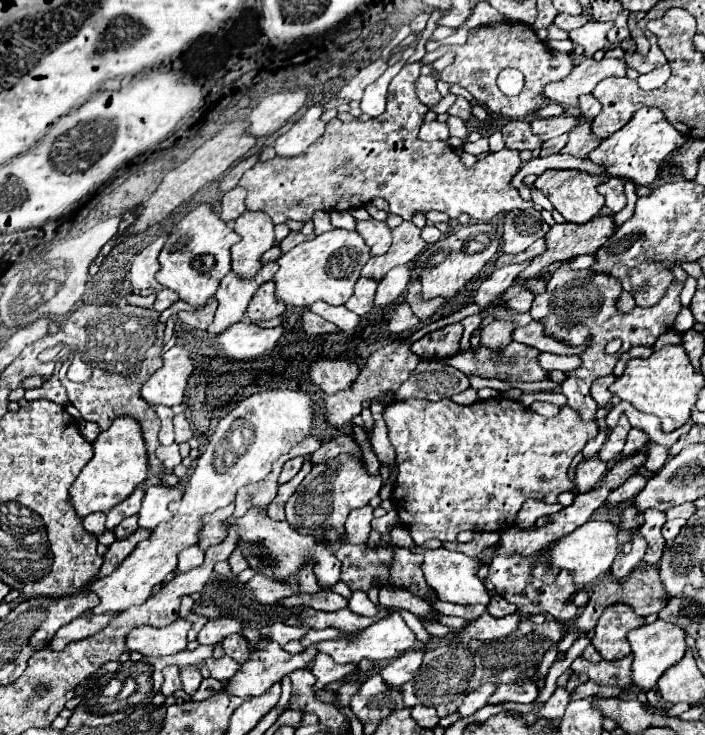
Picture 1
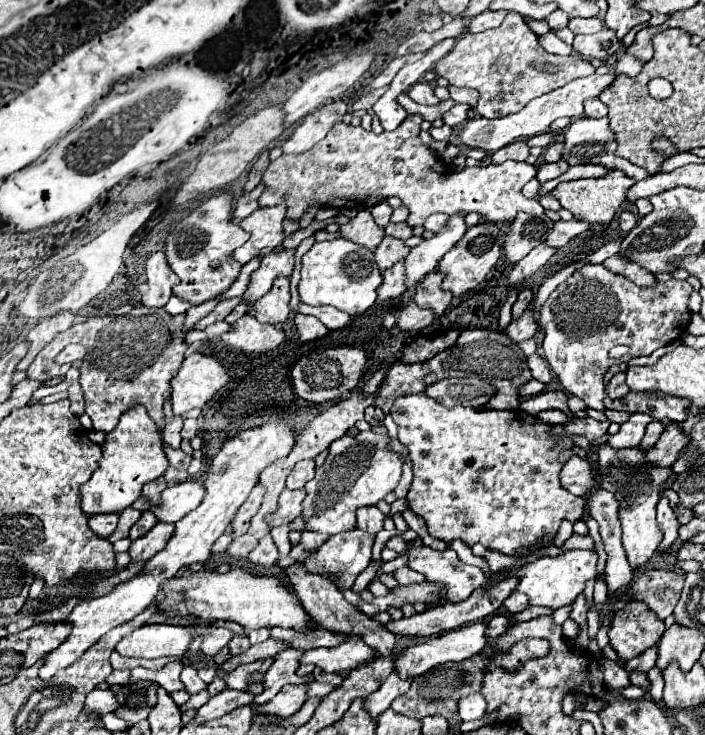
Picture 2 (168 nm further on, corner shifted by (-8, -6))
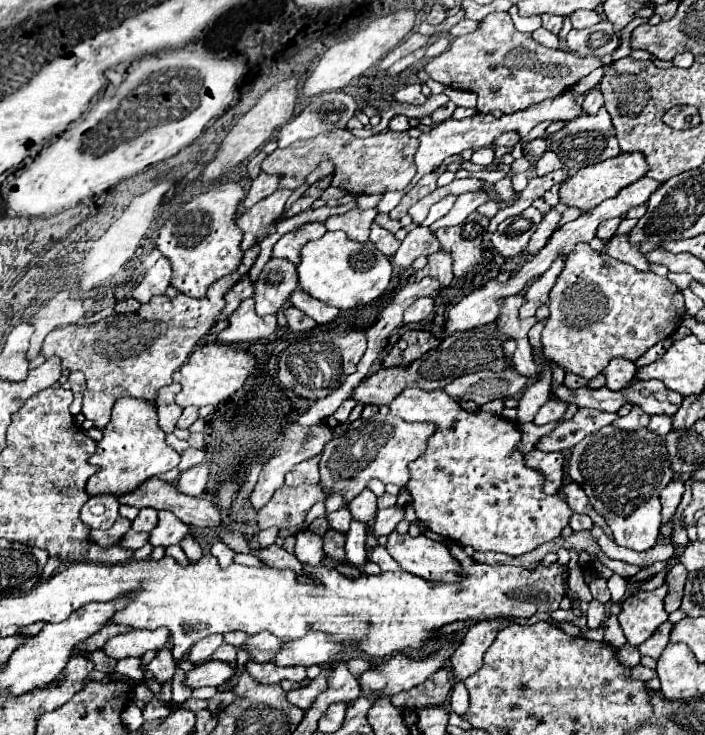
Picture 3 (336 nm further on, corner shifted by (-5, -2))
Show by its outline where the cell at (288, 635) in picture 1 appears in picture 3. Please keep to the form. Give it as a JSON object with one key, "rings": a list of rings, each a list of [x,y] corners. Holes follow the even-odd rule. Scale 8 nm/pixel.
{"rings":[[[207,660],[205,664],[199,664],[191,672],[187,672],[185,684],[189,684],[191,688],[199,688],[199,686],[219,686],[225,680],[229,680],[233,674],[235,674],[235,670],[227,662]]]}

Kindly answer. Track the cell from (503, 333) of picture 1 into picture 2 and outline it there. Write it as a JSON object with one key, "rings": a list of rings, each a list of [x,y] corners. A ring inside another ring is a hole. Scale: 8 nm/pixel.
{"rings":[[[528,306],[520,318],[510,322],[510,326],[506,328],[506,334],[510,336],[512,342],[522,342],[522,340],[532,338],[536,334],[536,330],[538,330],[536,312],[532,310],[532,306]]]}

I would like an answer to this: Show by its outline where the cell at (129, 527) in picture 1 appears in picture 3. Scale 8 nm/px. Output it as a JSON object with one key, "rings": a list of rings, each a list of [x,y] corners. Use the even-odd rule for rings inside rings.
{"rings":[[[141,508],[137,518],[133,520],[135,532],[151,532],[157,526],[157,510],[153,508]]]}

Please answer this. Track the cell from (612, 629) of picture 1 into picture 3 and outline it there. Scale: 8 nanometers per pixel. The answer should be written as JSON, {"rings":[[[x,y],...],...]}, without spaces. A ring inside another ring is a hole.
{"rings":[[[663,584],[653,592],[635,592],[621,602],[619,624],[629,646],[639,646],[667,622],[667,612],[663,608],[665,594],[667,590]]]}

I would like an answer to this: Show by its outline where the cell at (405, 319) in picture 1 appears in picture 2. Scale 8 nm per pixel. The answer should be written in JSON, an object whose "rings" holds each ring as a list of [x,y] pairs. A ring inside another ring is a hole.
{"rings":[[[410,302],[402,308],[400,318],[398,318],[398,326],[404,332],[420,332],[424,328],[428,328],[434,320],[434,312],[428,308],[420,308],[416,302]]]}

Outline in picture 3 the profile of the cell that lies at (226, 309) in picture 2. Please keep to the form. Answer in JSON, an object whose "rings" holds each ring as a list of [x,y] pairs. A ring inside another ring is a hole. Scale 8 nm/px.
{"rings":[[[249,278],[243,280],[243,282],[237,282],[237,284],[225,294],[225,306],[223,306],[223,310],[221,310],[221,316],[231,316],[233,310],[239,306],[239,302],[241,302],[243,298],[249,298],[249,296],[253,294],[253,290],[255,290],[255,286],[253,286],[253,282],[251,282]]]}

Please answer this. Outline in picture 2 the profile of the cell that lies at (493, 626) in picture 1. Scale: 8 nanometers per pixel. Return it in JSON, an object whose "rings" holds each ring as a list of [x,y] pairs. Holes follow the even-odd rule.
{"rings":[[[474,622],[474,624],[462,626],[458,630],[442,632],[438,636],[428,638],[422,644],[416,644],[416,646],[410,646],[410,648],[402,650],[398,654],[398,658],[396,658],[396,666],[394,668],[400,674],[400,678],[418,678],[424,672],[428,672],[428,670],[432,670],[436,666],[442,666],[446,662],[462,662],[466,658],[472,658],[474,654],[480,654],[486,646],[488,646],[488,640],[486,640],[486,624],[484,622]]]}

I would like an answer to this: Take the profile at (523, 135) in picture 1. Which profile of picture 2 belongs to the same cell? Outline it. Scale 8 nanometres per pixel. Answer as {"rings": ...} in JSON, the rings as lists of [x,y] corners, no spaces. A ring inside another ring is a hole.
{"rings":[[[524,140],[512,142],[512,144],[504,146],[502,150],[494,152],[494,154],[492,154],[492,162],[494,162],[494,164],[500,164],[500,162],[504,162],[504,160],[526,160],[526,158],[528,158],[528,150],[530,150],[530,148],[526,146]]]}

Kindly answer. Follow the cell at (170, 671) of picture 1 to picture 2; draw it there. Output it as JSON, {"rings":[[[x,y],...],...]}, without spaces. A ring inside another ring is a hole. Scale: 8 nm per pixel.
{"rings":[[[172,662],[166,664],[162,670],[156,672],[156,680],[166,692],[174,692],[174,690],[182,690],[182,682],[180,682],[180,670],[182,670],[182,662]]]}

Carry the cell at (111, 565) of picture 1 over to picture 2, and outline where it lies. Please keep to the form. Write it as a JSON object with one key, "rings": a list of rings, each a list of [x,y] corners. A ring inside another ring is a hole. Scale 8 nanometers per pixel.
{"rings":[[[158,522],[148,534],[134,540],[128,550],[132,556],[132,562],[146,562],[156,552],[160,552],[168,544],[168,538],[172,538],[172,530],[174,530],[174,524]]]}

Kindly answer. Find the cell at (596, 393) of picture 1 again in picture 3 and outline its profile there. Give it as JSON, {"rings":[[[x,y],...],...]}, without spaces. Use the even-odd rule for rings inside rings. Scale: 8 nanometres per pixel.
{"rings":[[[613,358],[609,362],[609,366],[603,370],[605,378],[607,378],[607,388],[609,390],[621,390],[625,388],[633,376],[635,376],[637,368],[631,360],[625,360],[625,358]]]}

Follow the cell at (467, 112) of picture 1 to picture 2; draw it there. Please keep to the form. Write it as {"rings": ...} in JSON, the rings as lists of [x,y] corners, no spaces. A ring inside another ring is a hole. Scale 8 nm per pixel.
{"rings":[[[456,104],[452,110],[448,110],[444,116],[442,116],[442,122],[446,124],[446,126],[460,126],[464,120],[466,120],[466,112],[470,110],[470,106],[466,106],[466,104]]]}

